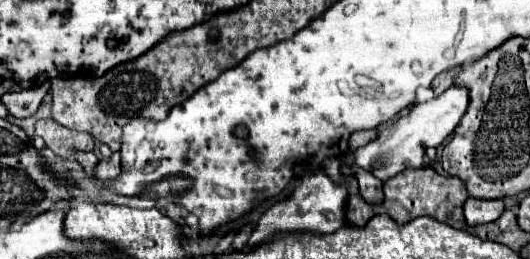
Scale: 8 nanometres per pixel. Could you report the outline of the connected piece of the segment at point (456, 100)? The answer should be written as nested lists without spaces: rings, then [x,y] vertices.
[[[451,86],[445,90],[441,96],[425,102],[425,104],[415,104],[407,116],[397,118],[393,124],[389,124],[385,130],[379,132],[379,136],[369,142],[367,146],[361,146],[353,152],[353,164],[355,168],[365,168],[373,172],[379,180],[389,180],[395,174],[407,170],[407,168],[421,168],[423,166],[423,156],[429,146],[439,146],[445,136],[453,132],[461,116],[465,114],[469,104],[469,96],[465,88]]]

